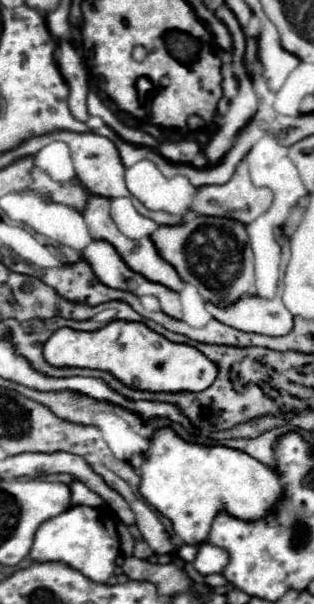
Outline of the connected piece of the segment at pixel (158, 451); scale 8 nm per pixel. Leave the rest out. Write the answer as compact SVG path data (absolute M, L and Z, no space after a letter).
M161 429L153 435L141 465L139 491L149 505L173 523L175 535L187 545L199 545L207 539L219 511L241 521L259 521L265 519L283 497L279 475L257 459L227 447L185 443L171 429Z

